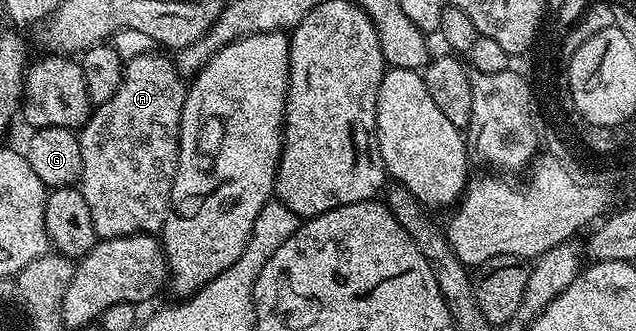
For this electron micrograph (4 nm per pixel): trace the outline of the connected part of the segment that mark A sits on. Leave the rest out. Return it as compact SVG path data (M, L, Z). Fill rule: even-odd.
M152 51L145 55L137 55L132 61L124 64L123 82L121 87L117 87L117 95L113 95L113 99L109 99L109 103L98 106L92 112L91 118L87 120L86 125L78 130L77 136L79 138L79 146L81 147L81 167L83 170L77 185L85 195L85 203L89 203L89 215L93 215L93 227L95 228L96 238L132 237L134 233L155 235L162 230L164 223L167 221L167 216L171 214L173 179L179 166L179 120L181 119L183 104L187 98L187 91L188 86L185 84L184 74L179 72L179 68L176 67L174 60L166 52Z

